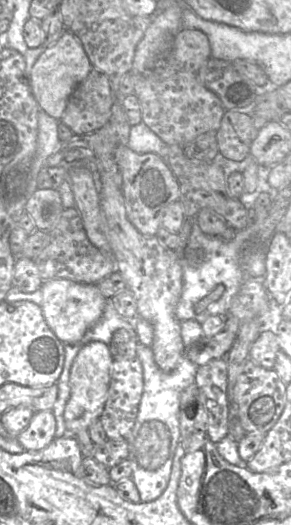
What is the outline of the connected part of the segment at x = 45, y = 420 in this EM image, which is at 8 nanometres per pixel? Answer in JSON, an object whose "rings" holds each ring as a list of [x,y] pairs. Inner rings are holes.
{"rings":[[[44,410],[34,414],[29,425],[16,438],[25,451],[38,451],[55,439],[56,420],[52,411]]]}

